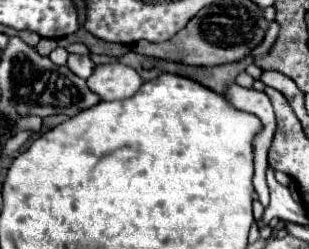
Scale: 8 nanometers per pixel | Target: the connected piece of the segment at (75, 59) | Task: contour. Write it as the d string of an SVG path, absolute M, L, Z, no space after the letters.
M71 54L69 60L67 60L67 68L69 68L73 74L77 74L79 78L87 80L87 78L93 74L93 70L95 70L95 62L93 62L89 56Z

